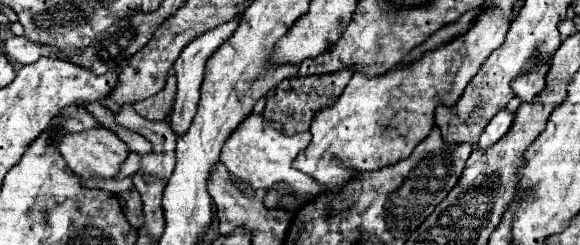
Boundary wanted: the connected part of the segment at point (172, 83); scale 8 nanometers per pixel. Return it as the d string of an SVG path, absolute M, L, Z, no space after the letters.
M168 74L166 86L156 96L134 102L134 108L140 116L144 116L148 120L164 120L164 116L170 112L170 108L174 104L174 94L176 94L176 76Z

